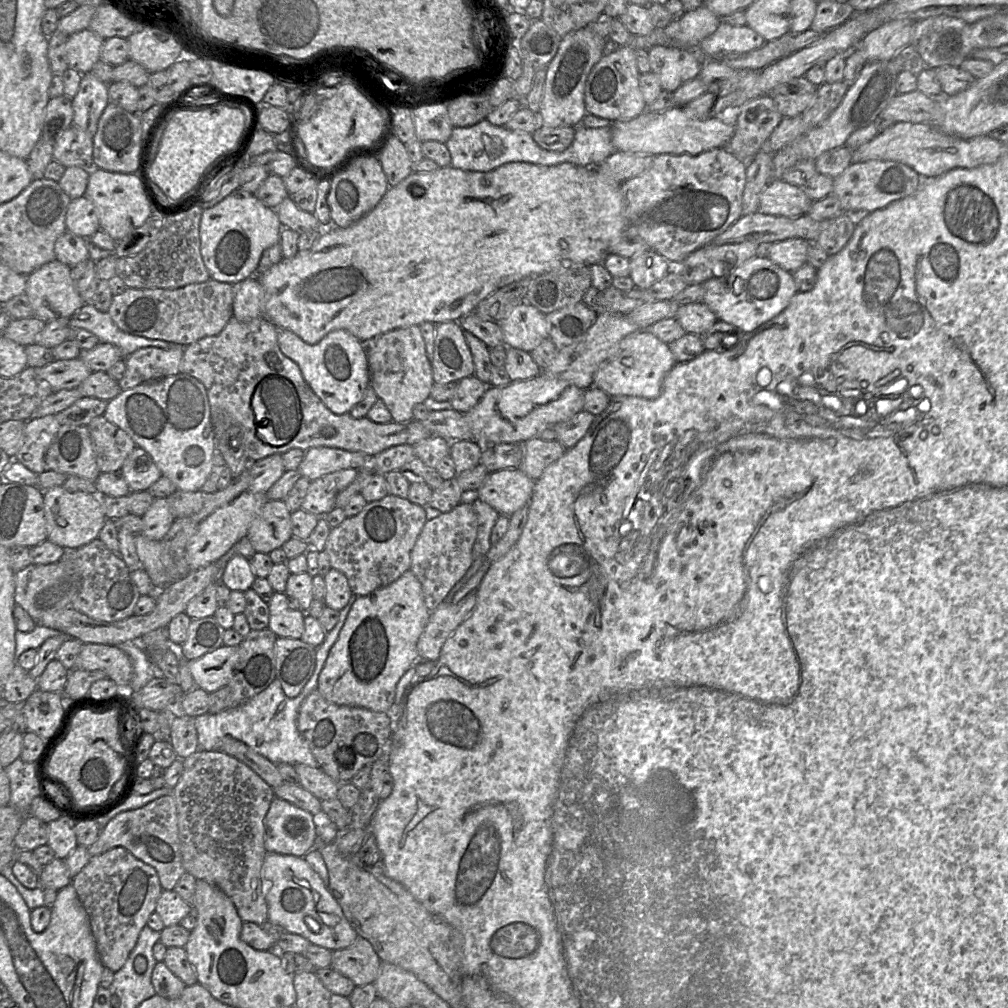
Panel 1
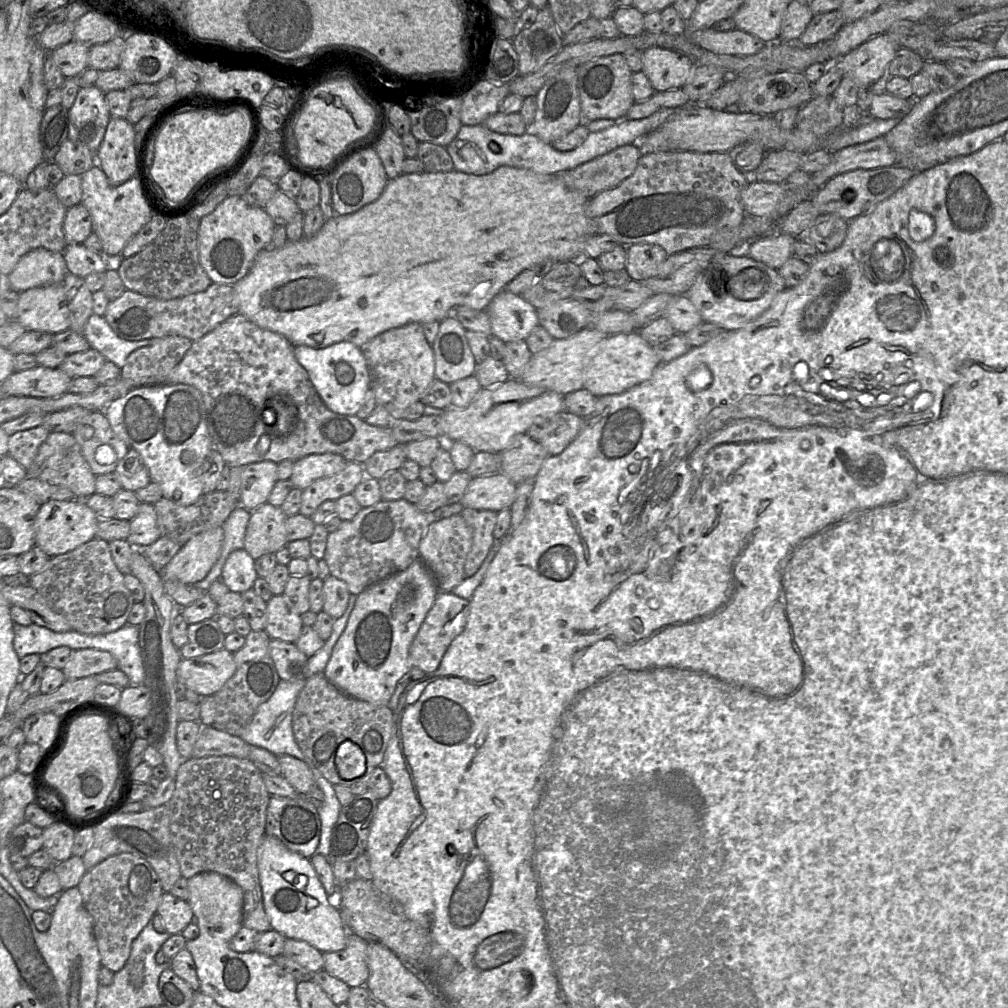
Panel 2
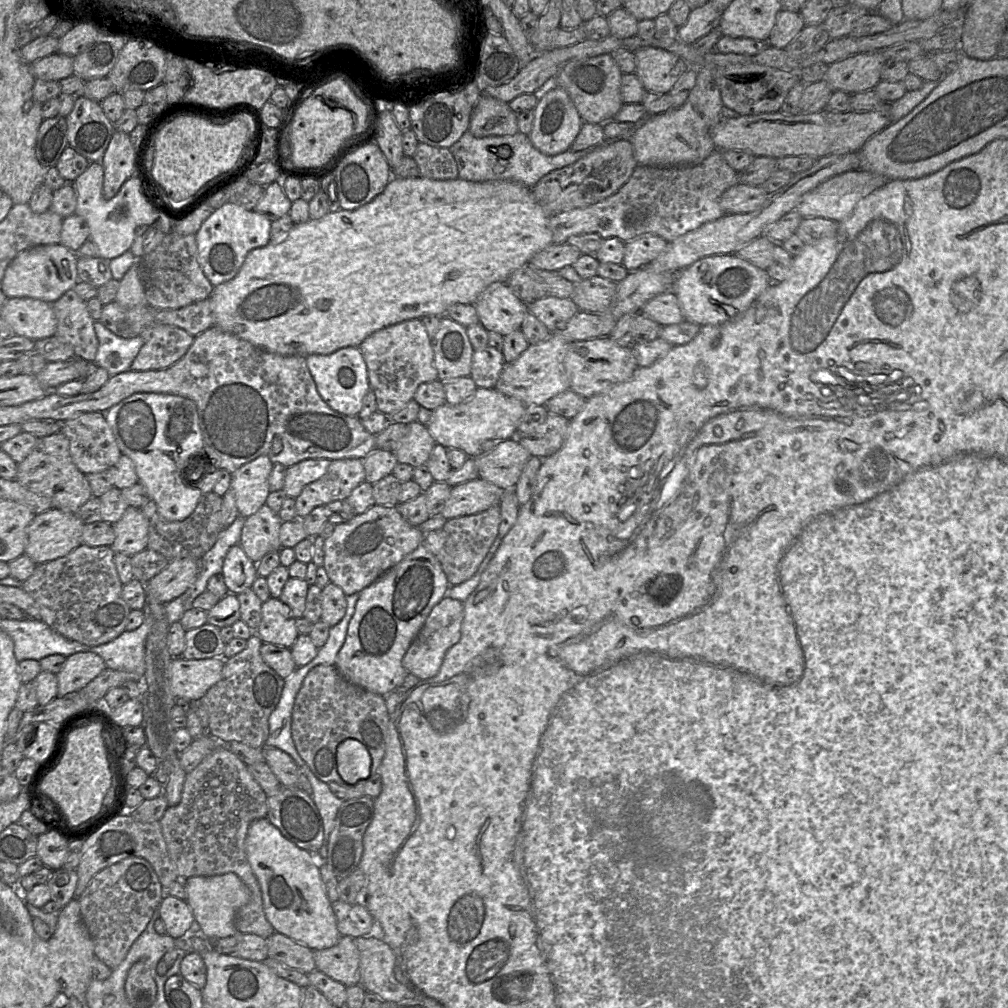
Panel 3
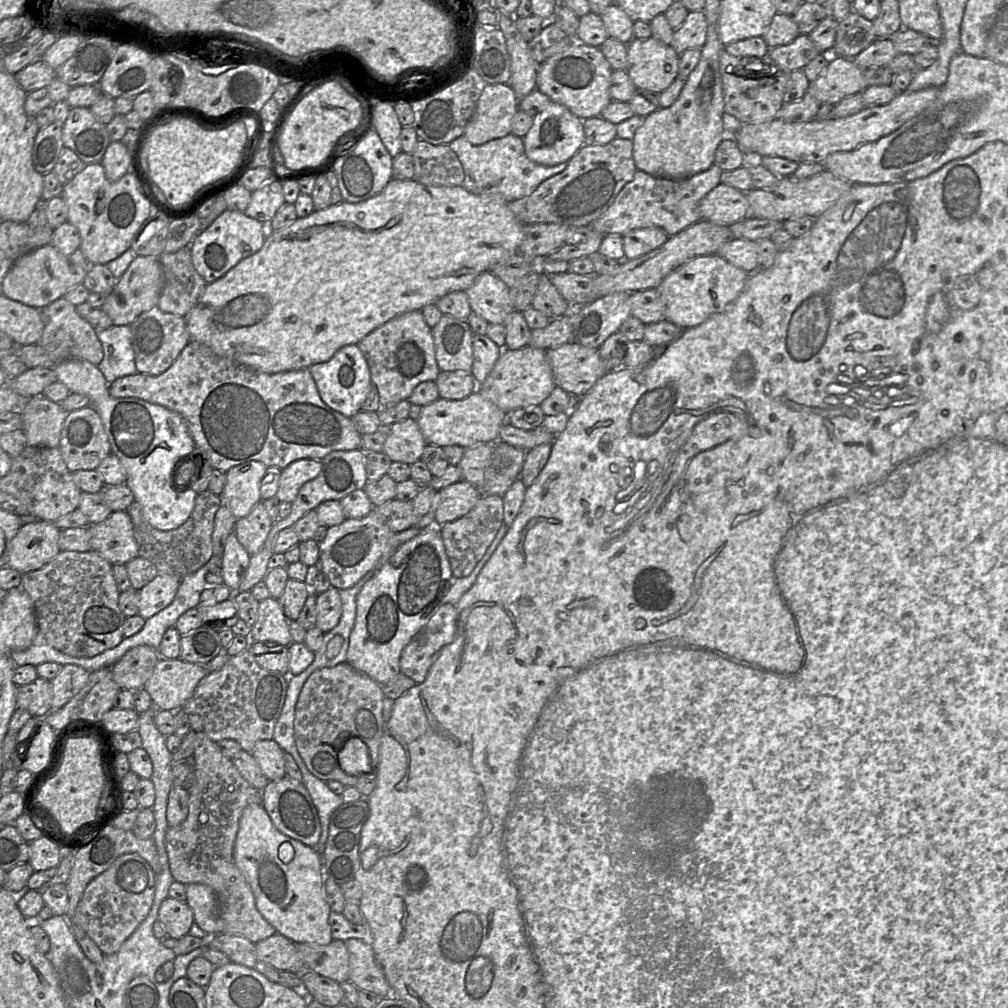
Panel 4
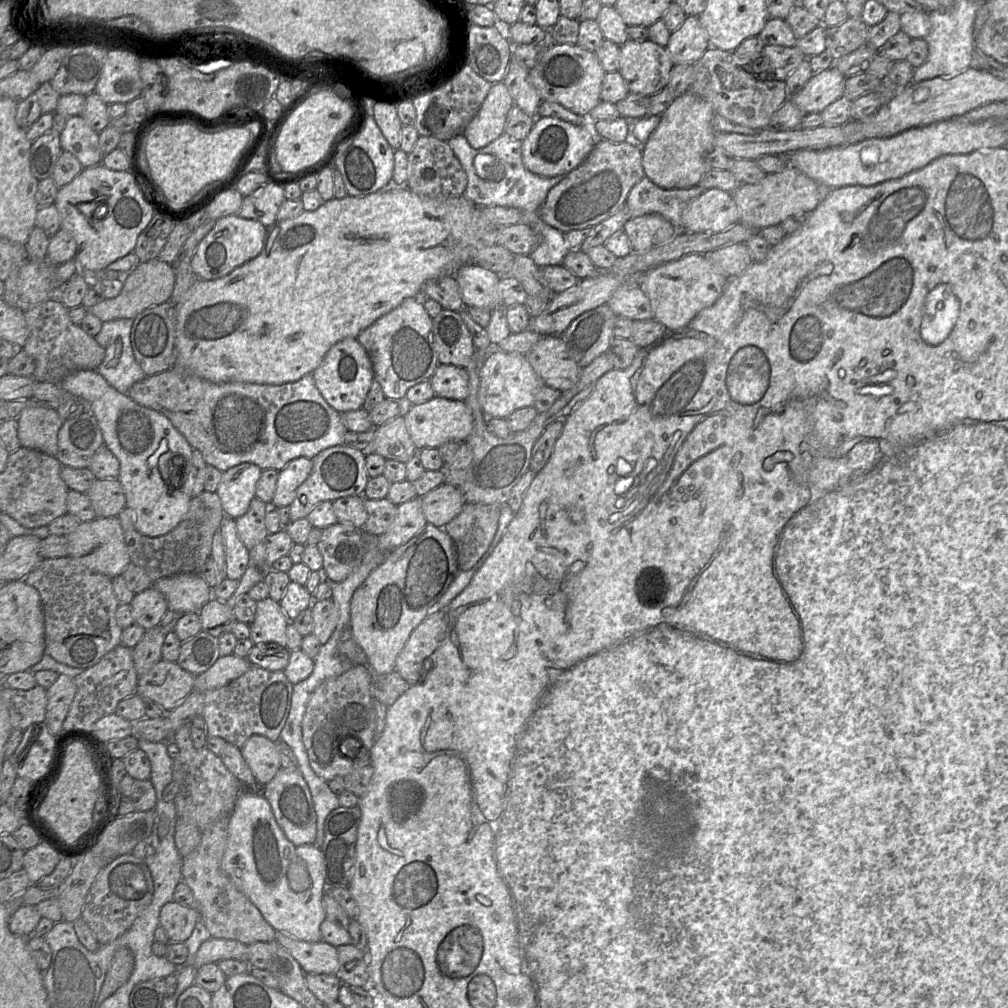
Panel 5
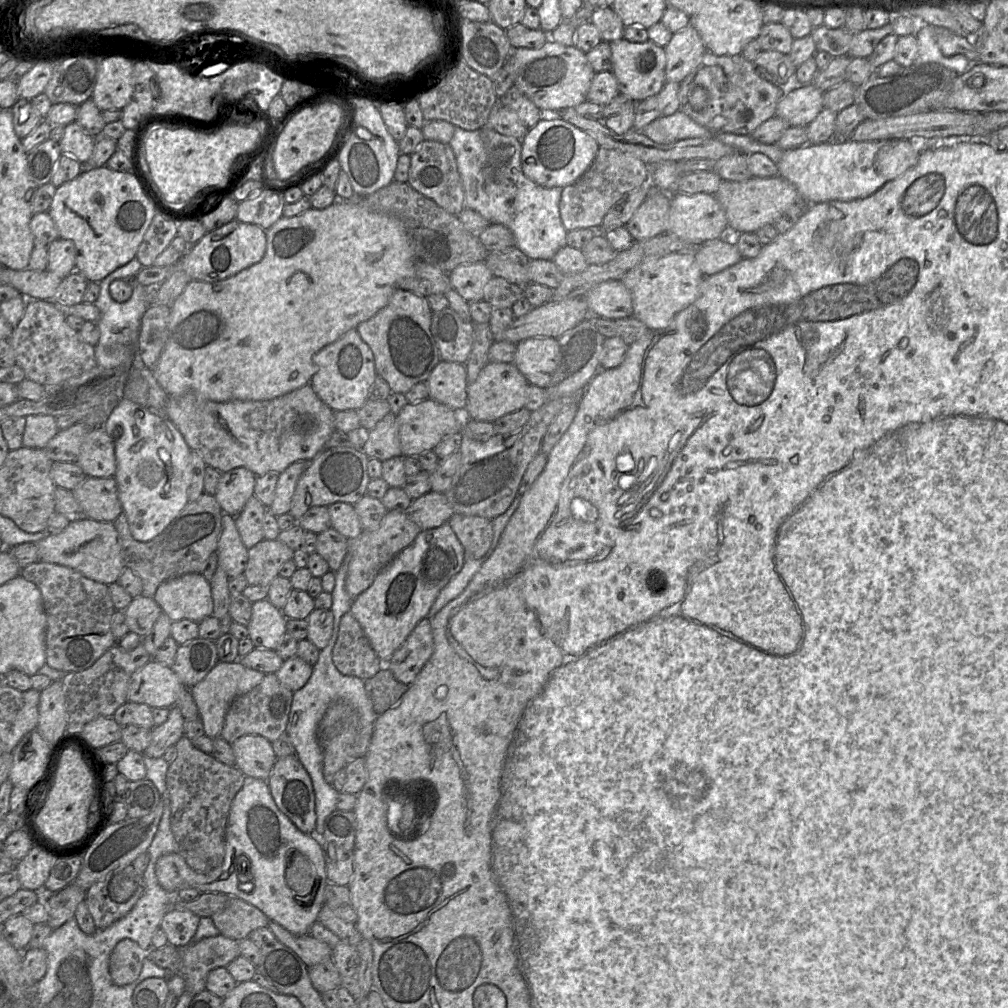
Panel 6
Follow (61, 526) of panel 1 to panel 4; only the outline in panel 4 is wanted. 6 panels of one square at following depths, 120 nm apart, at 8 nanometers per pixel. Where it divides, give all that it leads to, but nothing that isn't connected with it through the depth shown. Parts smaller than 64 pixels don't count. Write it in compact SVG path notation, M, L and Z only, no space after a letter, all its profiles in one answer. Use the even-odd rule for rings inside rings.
M44 520L22 525L12 539L7 566L21 574L43 567L61 551L58 545L60 532L53 522Z

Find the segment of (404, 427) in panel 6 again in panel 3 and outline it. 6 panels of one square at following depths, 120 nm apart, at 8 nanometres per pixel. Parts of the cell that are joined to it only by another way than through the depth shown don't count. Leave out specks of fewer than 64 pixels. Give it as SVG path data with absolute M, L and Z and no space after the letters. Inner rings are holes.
M477 388L466 401L457 405L445 403L433 410L425 426L435 443L446 449L459 449L468 457L476 458L491 450L497 443L514 439L519 434L518 424L526 406L528 405L505 396L494 388Z

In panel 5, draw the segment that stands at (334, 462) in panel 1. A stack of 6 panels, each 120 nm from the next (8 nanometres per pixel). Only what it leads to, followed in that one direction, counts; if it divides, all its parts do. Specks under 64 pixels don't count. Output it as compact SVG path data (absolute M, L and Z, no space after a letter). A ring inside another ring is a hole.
M306 457L291 460L279 471L273 502L277 507L290 506L297 488L308 478L313 461Z

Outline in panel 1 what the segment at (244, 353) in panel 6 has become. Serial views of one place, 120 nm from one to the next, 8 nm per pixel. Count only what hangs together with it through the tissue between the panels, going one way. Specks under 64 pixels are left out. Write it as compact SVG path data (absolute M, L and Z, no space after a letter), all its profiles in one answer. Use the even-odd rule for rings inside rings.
M510 162L488 171L470 171L451 165L439 167L430 172L412 172L394 187L389 187L376 207L346 228L324 228L311 249L298 251L289 259L282 259L266 272L256 274L265 290L263 317L277 328L287 329L307 344L317 344L325 335L335 330L345 330L360 342L368 343L374 338L394 329L420 325L424 322L434 325L459 321L474 313L477 305L498 289L527 276L539 276L575 265L591 266L602 263L609 253L609 247L628 228L625 216L621 183L604 176L595 166L578 166L561 163L542 166L527 162Z

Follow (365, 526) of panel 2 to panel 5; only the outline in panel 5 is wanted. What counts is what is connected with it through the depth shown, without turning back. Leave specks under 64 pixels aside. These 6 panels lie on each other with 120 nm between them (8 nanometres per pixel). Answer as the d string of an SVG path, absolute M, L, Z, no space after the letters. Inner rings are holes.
M335 523L323 529L317 547L323 557L323 569L332 583L344 581L360 564L365 554L365 533L352 524Z

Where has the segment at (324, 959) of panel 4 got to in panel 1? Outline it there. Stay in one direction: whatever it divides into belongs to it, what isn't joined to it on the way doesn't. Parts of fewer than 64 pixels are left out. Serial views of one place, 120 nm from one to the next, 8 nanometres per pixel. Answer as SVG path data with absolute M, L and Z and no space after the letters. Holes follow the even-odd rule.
M358 935L349 947L332 951L330 967L349 978L355 986L363 986L374 983L381 962L371 943Z

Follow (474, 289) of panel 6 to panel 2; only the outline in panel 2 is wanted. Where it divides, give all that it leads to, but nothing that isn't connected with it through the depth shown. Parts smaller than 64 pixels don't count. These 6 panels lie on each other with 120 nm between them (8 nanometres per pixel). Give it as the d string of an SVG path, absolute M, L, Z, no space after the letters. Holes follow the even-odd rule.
M507 290L500 291L485 311L490 319L492 336L504 343L525 340L539 325L536 308Z

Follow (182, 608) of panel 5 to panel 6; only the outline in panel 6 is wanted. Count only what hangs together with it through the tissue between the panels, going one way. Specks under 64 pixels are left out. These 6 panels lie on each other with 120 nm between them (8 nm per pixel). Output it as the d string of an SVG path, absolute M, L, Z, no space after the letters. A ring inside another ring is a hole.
M188 573L161 583L155 592L154 600L171 621L188 619L199 623L213 615L211 585L202 573Z

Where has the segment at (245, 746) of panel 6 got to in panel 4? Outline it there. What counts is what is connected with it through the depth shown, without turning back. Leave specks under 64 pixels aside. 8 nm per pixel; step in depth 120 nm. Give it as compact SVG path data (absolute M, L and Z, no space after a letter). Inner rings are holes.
M273 739L257 741L250 752L269 781L280 780L286 776L284 753Z

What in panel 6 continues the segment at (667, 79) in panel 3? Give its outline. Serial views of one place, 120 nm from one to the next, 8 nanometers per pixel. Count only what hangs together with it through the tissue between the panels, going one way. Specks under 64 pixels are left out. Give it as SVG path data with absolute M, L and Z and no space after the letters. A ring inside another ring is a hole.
M624 38L610 42L612 52L612 72L615 75L619 92L635 103L657 95L666 83L665 49L651 40L636 43Z

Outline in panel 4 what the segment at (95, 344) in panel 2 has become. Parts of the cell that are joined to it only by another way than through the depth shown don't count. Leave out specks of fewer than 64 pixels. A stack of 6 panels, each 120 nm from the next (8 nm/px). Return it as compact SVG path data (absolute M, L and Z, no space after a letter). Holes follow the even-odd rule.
M112 325L97 330L96 334L104 350L103 359L97 367L109 384L120 377L138 372L129 325Z

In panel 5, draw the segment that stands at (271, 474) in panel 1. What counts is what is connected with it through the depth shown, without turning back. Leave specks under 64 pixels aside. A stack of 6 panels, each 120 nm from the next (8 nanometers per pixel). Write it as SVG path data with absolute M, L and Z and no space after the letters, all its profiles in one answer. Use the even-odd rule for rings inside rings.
M241 463L223 472L215 492L227 517L236 519L247 512L256 497L261 473L262 469L252 463Z

